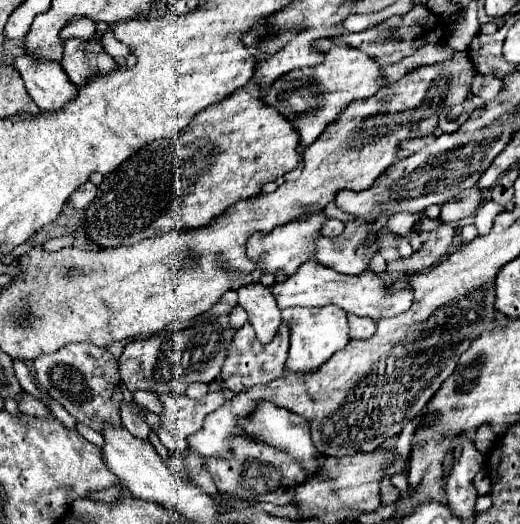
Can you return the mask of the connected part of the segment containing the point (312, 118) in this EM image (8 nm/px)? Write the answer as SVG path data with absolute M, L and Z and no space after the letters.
M318 40L314 44L316 50L322 50L324 60L320 65L315 65L306 70L292 70L288 74L284 74L282 78L278 78L272 86L270 92L264 90L262 86L256 84L258 92L262 94L262 100L266 100L268 104L272 104L274 108L278 108L282 112L282 90L284 82L292 82L292 78L300 78L300 74L308 74L308 82L312 82L312 86L316 86L320 92L316 94L316 98L320 98L320 110L312 110L312 114L308 114L308 130L304 130L304 122L300 122L296 126L296 130L300 130L300 140L302 140L302 148L304 150L308 144L312 144L318 136L320 136L320 126L324 126L324 118L320 118L320 114L324 114L324 110L340 110L340 106L348 106L352 100L364 100L374 96L384 84L382 84L382 70L380 66L364 52L348 48L346 44L330 44L328 40Z

